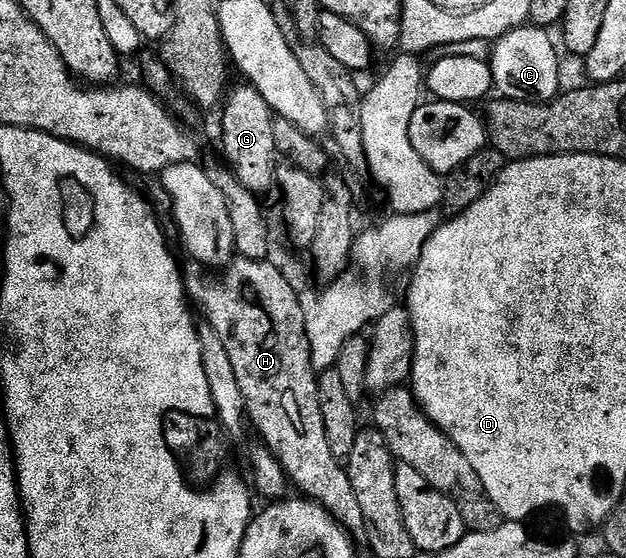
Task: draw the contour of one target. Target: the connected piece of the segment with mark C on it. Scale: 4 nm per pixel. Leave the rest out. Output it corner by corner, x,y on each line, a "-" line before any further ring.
519,26
513,28
506,36
502,36
496,41
489,53
488,63
490,65
490,74
494,79
494,88
499,97
523,102
545,102
559,95
558,56
554,53
554,44
550,41
550,35
551,33
544,28

